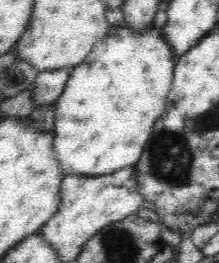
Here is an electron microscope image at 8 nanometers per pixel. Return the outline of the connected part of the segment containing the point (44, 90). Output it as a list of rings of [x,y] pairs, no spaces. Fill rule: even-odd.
[[[60,68],[57,70],[42,70],[34,81],[35,107],[38,105],[48,105],[55,103],[66,87],[70,77],[70,68]]]

